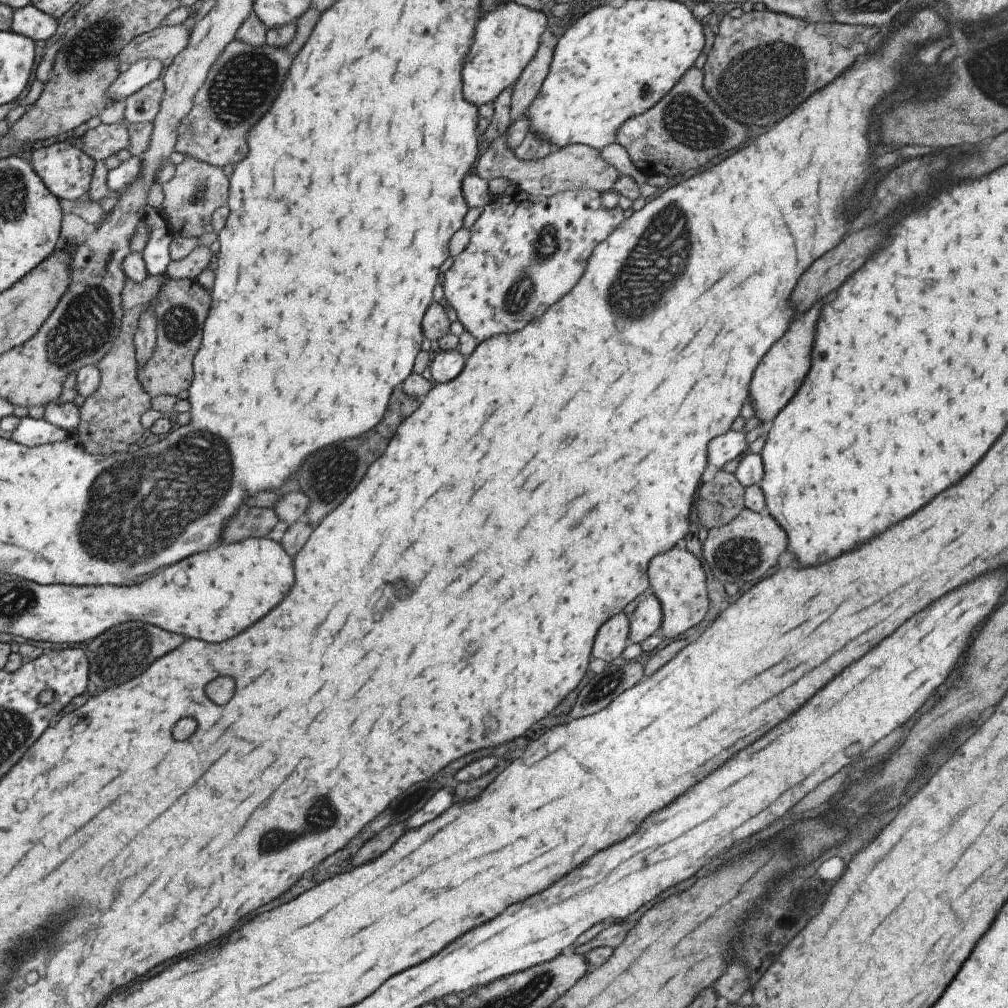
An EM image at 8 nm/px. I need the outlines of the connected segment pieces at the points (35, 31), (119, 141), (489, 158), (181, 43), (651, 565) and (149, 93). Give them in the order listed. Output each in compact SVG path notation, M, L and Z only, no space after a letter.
M29 4L13 11L10 30L15 34L30 38L33 42L44 41L55 34L57 22L52 16Z
M100 123L95 128L87 129L74 145L88 155L94 162L104 161L119 150L127 148L130 138L127 129L122 124Z
M506 132L496 138L490 145L481 147L475 162L475 175L485 182L504 178L515 189L521 189L530 195L548 197L565 191L593 189L599 192L608 191L620 177L619 172L609 165L600 155L599 150L587 145L567 145L551 150L541 160L522 161L512 155L512 150L505 147Z
M189 24L184 26L158 26L149 32L133 37L116 54L119 72L141 59L157 59L168 63L177 56L187 44Z
M676 545L649 559L646 570L648 588L661 605L662 638L675 638L705 618L708 602L705 569L693 554Z
M155 79L125 98L124 118L126 124L141 124L152 121L159 112L162 94L162 80Z

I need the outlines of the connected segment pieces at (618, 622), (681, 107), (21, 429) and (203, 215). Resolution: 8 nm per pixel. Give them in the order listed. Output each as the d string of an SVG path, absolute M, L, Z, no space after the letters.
M623 613L609 618L603 626L597 629L597 636L593 640L591 656L603 662L611 662L623 652L628 639L628 616Z
M691 65L673 85L673 88L660 98L649 110L640 115L631 117L618 128L615 143L627 152L631 162L640 172L651 176L664 174L666 177L673 174L683 174L687 170L701 168L707 160L739 148L747 140L747 126L739 124L735 119L729 118L717 103L705 92L702 83L702 69Z
M31 417L20 418L17 428L4 435L26 447L56 443L71 437L62 428L57 428L45 419L33 419Z
M183 155L183 160L174 165L173 176L160 184L163 193L161 216L169 229L176 236L196 238L203 234L203 226L210 222L211 213L219 207L225 207L227 200L228 178L225 177L221 167L201 162L191 155Z

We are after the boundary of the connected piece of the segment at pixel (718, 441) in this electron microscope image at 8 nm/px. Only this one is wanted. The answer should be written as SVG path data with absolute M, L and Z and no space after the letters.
M727 431L711 439L707 444L706 464L721 468L725 462L733 460L737 454L747 452L745 438L741 431Z

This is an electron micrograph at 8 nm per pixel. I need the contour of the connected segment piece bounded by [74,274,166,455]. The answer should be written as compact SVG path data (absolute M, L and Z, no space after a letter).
M166 275L151 276L136 283L130 279L125 280L120 294L121 318L120 327L112 347L96 364L100 379L97 388L88 396L80 406L78 425L74 439L87 453L92 455L110 455L125 453L127 446L141 438L143 428L139 423L141 414L151 408L152 399L141 388L136 377L137 364L134 357L134 332L138 325L140 312L145 311L148 305L156 298L160 287L165 283Z

